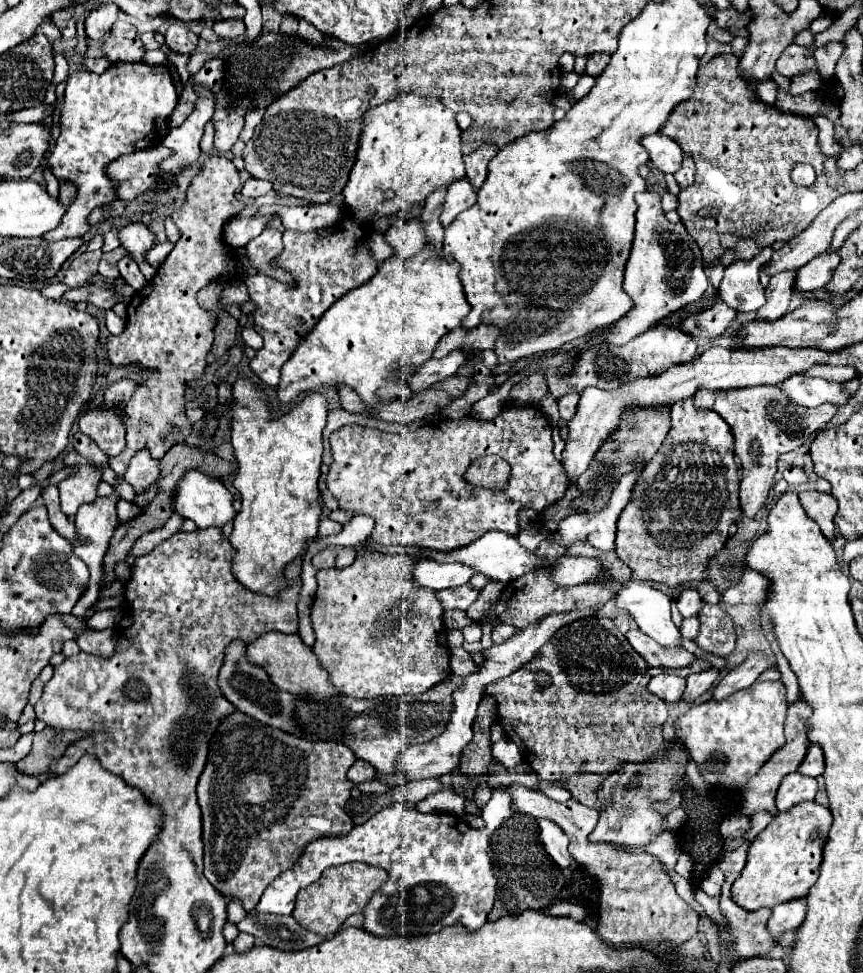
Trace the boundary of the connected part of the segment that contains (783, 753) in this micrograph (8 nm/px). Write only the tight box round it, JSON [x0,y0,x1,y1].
[741,699,813,815]

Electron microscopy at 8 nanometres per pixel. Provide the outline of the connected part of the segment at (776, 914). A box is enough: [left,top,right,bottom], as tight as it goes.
[767,897,807,937]

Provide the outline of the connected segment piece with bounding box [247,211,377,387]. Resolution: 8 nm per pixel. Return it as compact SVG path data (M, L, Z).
M347 211L343 221L329 229L319 229L311 233L285 231L283 243L285 251L279 257L279 265L287 267L295 275L297 287L283 287L275 279L265 275L255 275L247 279L249 297L257 303L253 313L255 331L263 337L263 349L251 359L251 371L271 387L277 387L281 367L295 351L299 339L311 331L319 317L347 291L367 283L377 273L377 263L365 247L367 229L355 223L355 217Z

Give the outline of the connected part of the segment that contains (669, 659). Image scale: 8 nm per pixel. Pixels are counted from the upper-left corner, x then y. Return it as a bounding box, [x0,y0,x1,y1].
[625,629,693,669]

